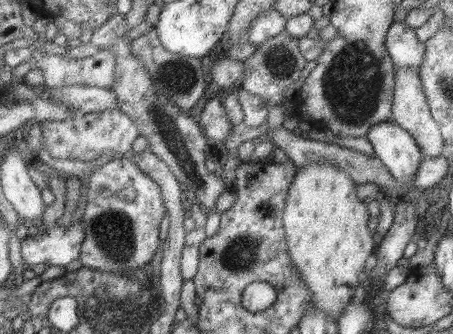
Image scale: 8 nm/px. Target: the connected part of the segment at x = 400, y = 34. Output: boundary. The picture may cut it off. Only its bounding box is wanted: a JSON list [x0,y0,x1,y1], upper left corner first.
[386,22,425,71]

